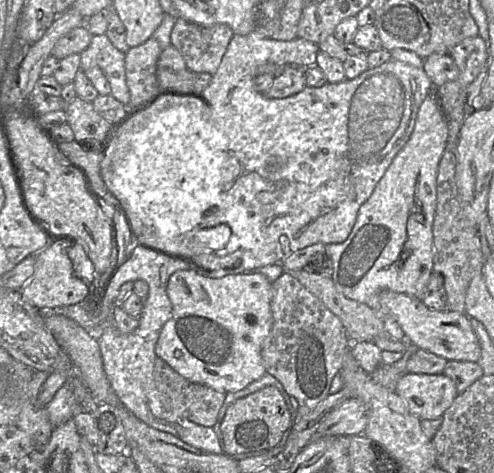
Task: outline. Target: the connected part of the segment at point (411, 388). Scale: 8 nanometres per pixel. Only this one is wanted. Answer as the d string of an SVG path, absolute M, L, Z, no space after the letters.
M405 373L395 392L420 420L442 417L459 395L454 381L445 374Z

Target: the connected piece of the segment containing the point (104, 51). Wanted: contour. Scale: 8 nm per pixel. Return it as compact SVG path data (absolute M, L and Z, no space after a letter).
M105 34L94 35L89 46L80 53L80 68L86 71L92 67L99 67L101 69L110 84L110 94L116 100L127 106L130 93L126 84L125 53L115 48Z

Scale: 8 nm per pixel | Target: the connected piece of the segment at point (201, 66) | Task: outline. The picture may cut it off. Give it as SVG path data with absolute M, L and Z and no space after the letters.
M179 18L170 40L190 71L214 75L233 35L225 24L204 26Z

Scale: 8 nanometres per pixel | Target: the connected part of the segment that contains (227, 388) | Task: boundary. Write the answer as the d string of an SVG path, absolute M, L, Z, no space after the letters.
M194 269L179 270L169 278L167 295L172 303L172 317L161 330L156 354L176 372L193 383L224 393L240 391L266 373L261 348L273 325L273 288L265 275L246 272L210 278Z

